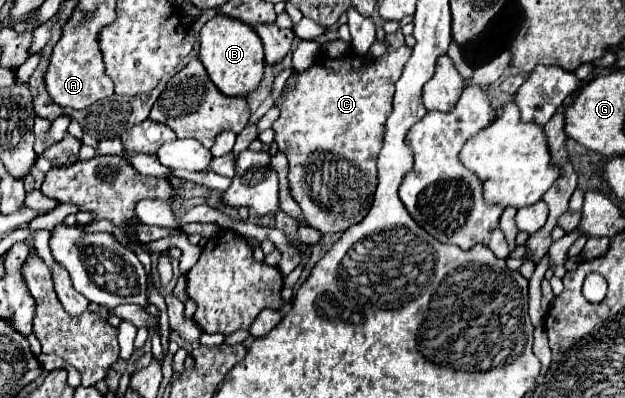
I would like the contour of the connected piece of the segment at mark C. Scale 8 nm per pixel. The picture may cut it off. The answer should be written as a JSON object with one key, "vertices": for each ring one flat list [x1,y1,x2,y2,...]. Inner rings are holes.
{"vertices":[[401,47,379,59,365,59,357,55,331,59,319,55,315,65,299,73,295,91,277,101,281,115,273,123,275,141,289,159,291,195,299,203,303,217,313,229,321,233,341,233,367,215,377,187,375,163,381,151,381,139,385,135,385,119,393,111,395,83,401,77,409,55,409,47]]}

